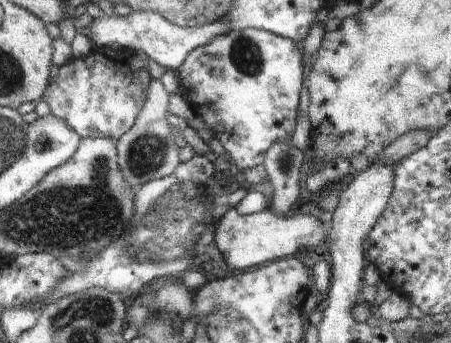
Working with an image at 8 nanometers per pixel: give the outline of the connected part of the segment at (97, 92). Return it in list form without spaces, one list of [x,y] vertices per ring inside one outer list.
[[[96,48],[87,57],[72,58],[62,65],[41,98],[49,106],[50,115],[63,120],[80,138],[117,141],[134,125],[150,84],[145,69],[133,68],[123,59],[120,51]]]

